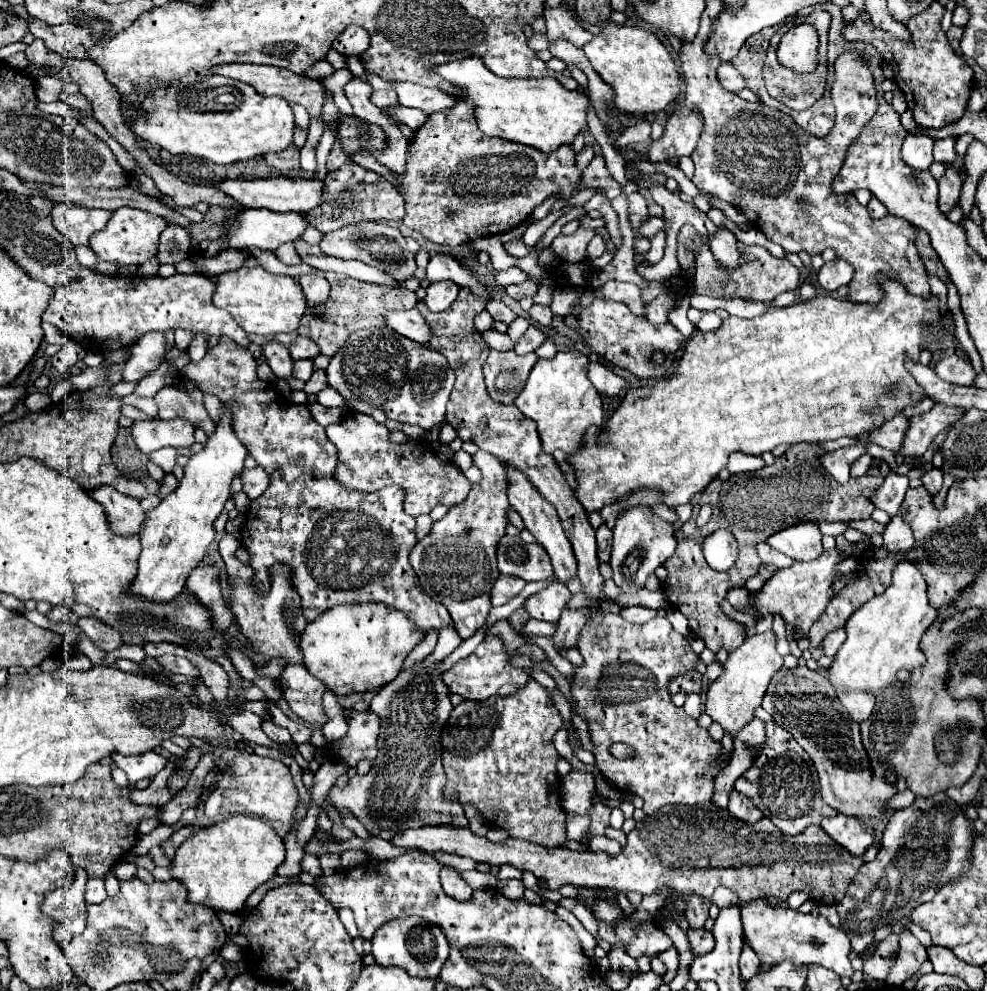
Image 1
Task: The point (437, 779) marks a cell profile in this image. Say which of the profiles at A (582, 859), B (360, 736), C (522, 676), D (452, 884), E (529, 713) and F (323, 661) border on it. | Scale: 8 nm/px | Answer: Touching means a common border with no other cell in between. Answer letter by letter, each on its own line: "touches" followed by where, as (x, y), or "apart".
A: touches (428, 825)
B: touches (379, 731)
C: touches (445, 684)
D: apart
E: touches (442, 763)
F: touches (387, 682)

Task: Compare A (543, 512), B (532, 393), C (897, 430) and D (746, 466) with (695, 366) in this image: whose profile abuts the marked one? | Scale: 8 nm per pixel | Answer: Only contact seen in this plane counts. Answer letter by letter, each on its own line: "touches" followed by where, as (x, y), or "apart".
A: apart
B: touches (584, 435)
C: touches (882, 423)
D: touches (741, 452)

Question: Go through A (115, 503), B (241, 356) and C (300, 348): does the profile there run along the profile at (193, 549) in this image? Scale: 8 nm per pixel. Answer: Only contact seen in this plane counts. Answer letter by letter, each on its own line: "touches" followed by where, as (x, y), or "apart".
A: touches (142, 524)
B: touches (234, 431)
C: apart

